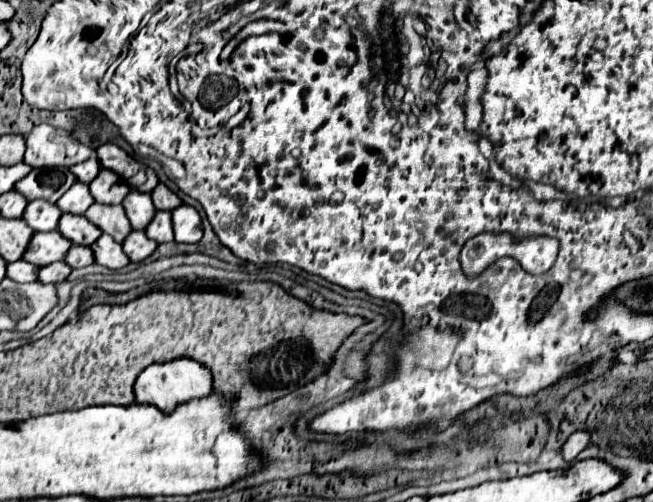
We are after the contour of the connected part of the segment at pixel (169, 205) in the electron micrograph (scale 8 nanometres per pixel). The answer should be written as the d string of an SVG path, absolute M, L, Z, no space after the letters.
M164 183L156 185L156 189L152 191L152 199L156 209L164 209L164 211L172 211L174 207L182 205L182 199L174 191L170 191Z

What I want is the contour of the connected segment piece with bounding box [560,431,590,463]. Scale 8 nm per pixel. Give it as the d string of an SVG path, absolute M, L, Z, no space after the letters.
M576 431L576 433L572 433L568 439L566 439L566 443L562 445L562 449L560 449L560 453L562 453L562 457L564 457L564 461L574 461L576 459L576 455L588 445L588 439L590 435L586 433L586 431Z

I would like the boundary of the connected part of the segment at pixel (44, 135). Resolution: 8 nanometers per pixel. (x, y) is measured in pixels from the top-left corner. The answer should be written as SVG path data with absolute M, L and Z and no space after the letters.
M42 123L26 139L24 161L30 167L72 167L90 159L92 153L94 149L78 143L68 131Z

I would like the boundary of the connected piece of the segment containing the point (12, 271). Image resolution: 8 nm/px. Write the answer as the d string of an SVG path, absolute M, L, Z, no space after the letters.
M18 259L14 263L8 263L6 277L10 277L16 283L30 283L30 281L38 279L38 267L36 265L30 265L24 259Z

